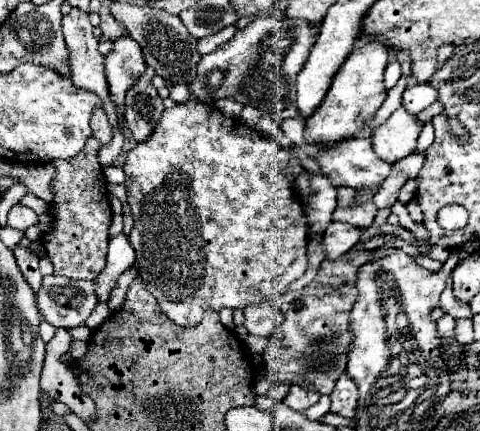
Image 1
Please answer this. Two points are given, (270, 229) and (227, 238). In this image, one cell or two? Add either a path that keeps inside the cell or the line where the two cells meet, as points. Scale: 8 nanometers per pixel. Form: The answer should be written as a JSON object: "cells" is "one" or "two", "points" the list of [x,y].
{"cells":"one","points":[[272,232],[244,234]]}

